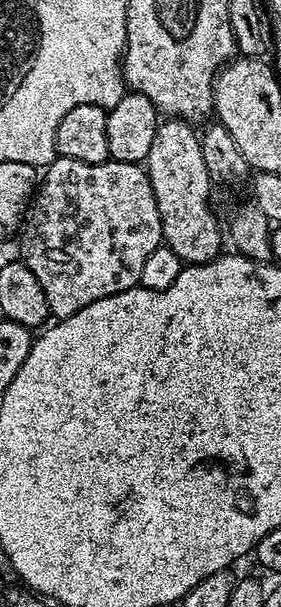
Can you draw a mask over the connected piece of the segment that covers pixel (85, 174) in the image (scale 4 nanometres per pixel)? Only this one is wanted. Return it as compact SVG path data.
M53 158L52 162L47 164L45 173L39 180L35 196L28 208L27 216L22 224L22 230L19 232L20 255L19 258L28 266L30 273L38 277L38 285L42 285L42 293L46 293L48 310L56 319L65 319L78 309L86 309L86 305L94 305L94 301L102 301L102 297L110 297L114 293L122 293L126 289L137 286L142 277L142 268L154 253L164 243L164 234L162 233L162 221L158 213L158 205L154 197L152 183L148 179L148 172L139 163L118 163L109 161L106 163L87 163L86 161L74 161L73 159Z

